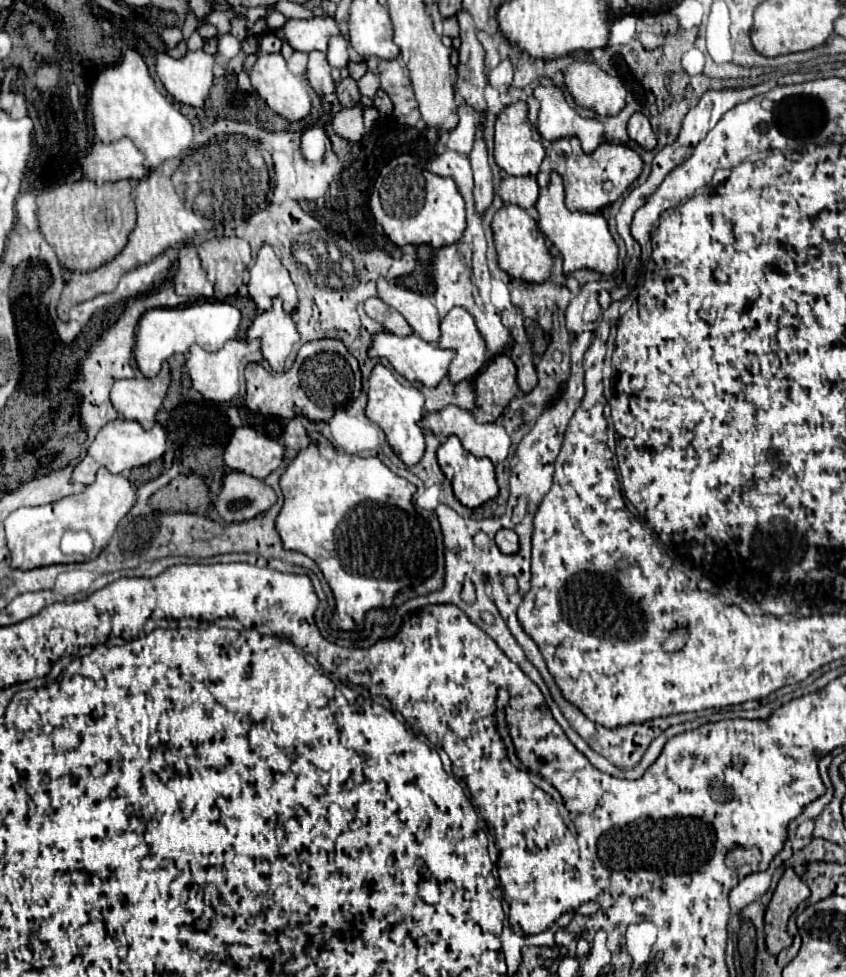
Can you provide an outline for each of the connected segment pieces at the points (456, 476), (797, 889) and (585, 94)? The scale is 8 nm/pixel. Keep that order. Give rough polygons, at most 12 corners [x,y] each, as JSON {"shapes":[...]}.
{"shapes":[[[451,435],[437,461],[469,509],[497,497],[495,469]],[[785,869],[765,911],[765,943],[791,945],[787,921],[809,887]],[[573,61],[565,87],[601,117],[625,107],[623,83],[593,63]]]}

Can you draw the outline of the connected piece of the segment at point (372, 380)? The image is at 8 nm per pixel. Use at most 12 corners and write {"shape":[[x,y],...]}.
{"shape":[[385,365],[369,377],[367,417],[407,465],[425,451],[423,395]]}

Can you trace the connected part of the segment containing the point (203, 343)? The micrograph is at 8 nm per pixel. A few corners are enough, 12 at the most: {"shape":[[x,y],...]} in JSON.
{"shape":[[221,301],[147,311],[135,359],[143,377],[191,345],[219,351],[241,313]]}

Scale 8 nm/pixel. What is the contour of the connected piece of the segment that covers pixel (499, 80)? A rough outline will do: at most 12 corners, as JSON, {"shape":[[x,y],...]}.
{"shape":[[501,61],[489,83],[503,93],[513,79],[511,61]]}

